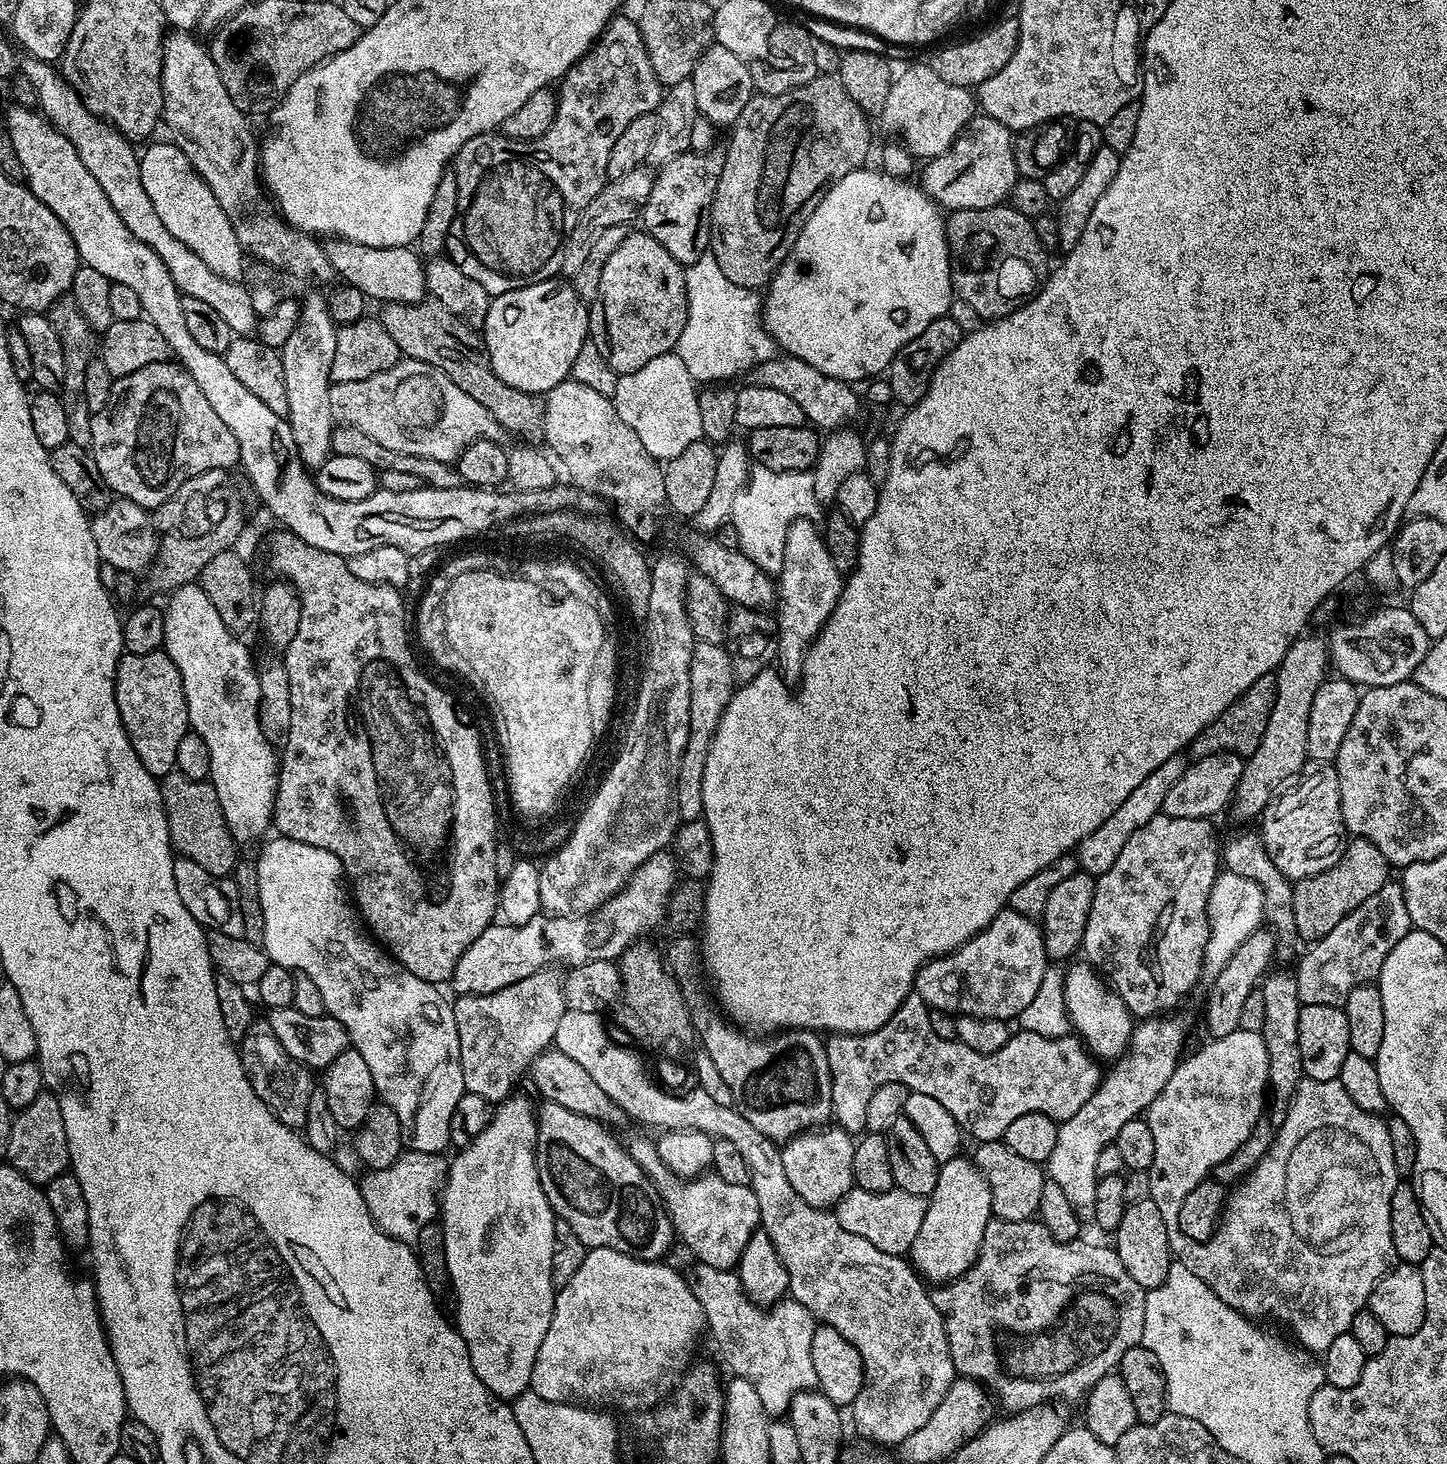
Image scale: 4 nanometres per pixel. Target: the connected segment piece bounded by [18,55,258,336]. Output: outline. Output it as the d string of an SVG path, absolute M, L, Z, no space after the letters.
M25 55L19 61L18 68L22 75L30 78L30 86L38 90L39 111L74 146L78 158L82 158L82 166L86 166L86 170L90 170L90 175L98 181L98 186L102 186L102 194L110 198L110 206L114 206L126 230L130 230L138 242L146 242L146 246L150 246L150 250L154 250L154 254L166 262L166 270L170 270L170 278L174 278L174 286L178 286L181 297L189 296L207 302L225 320L226 326L230 326L232 333L252 336L258 328L258 317L251 291L244 289L244 284L239 280L228 281L219 277L202 262L198 254L166 230L142 186L140 156L137 150L132 149L135 148L133 141L127 140L118 129L95 116L49 61L35 60Z

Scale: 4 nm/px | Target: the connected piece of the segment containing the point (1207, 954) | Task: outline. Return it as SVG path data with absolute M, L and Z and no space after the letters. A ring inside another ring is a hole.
M1227 870L1216 873L1214 886L1210 886L1208 899L1208 941L1204 951L1205 981L1211 982L1222 974L1222 966L1230 962L1234 950L1254 934L1264 924L1264 899L1258 882L1250 882L1250 878L1242 878L1242 874L1234 874Z

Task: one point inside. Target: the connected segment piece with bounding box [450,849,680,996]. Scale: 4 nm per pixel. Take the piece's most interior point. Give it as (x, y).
(504, 953)

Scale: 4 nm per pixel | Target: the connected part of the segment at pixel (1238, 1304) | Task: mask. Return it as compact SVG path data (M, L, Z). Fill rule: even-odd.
M1234 1030L1234 1034L1226 1034L1226 1038L1217 1040L1209 1039L1208 1044L1204 1044L1193 1056L1185 1055L1180 1061L1180 1065L1170 1074L1170 1082L1162 1086L1162 1094L1154 1098L1154 1102L1148 1107L1146 1119L1150 1126L1150 1134L1154 1134L1154 1162L1148 1167L1148 1177L1150 1178L1150 1190L1148 1199L1158 1206L1158 1211L1162 1214L1162 1222L1166 1222L1167 1238L1170 1239L1170 1246L1173 1257L1186 1270L1198 1276L1214 1294L1218 1294L1221 1300L1236 1312L1242 1313L1251 1320L1258 1318L1274 1318L1282 1325L1286 1326L1294 1339L1298 1340L1303 1349L1314 1354L1322 1354L1329 1348L1330 1343L1342 1333L1349 1331L1354 1316L1366 1308L1370 1294L1374 1286L1388 1272L1391 1272L1396 1260L1394 1242L1390 1234L1390 1198L1394 1194L1398 1183L1398 1173L1394 1166L1394 1150L1390 1150L1390 1134L1388 1125L1379 1115L1362 1110L1346 1094L1346 1090L1341 1086L1339 1079L1318 1082L1307 1078L1301 1080L1297 1092L1292 1095L1292 1102L1288 1105L1288 1113L1284 1115L1282 1121L1275 1129L1276 1137L1272 1140L1272 1145L1264 1152L1264 1157L1252 1168L1252 1173L1237 1186L1231 1189L1227 1197L1222 1213L1222 1219L1210 1240L1198 1240L1186 1237L1179 1225L1178 1210L1182 1210L1182 1202L1186 1199L1186 1194L1194 1190L1202 1181L1209 1179L1213 1175L1219 1164L1224 1164L1248 1139L1252 1136L1252 1131L1256 1128L1260 1116L1266 1112L1266 1097L1269 1095L1268 1087L1268 1051L1263 1035L1250 1030Z

